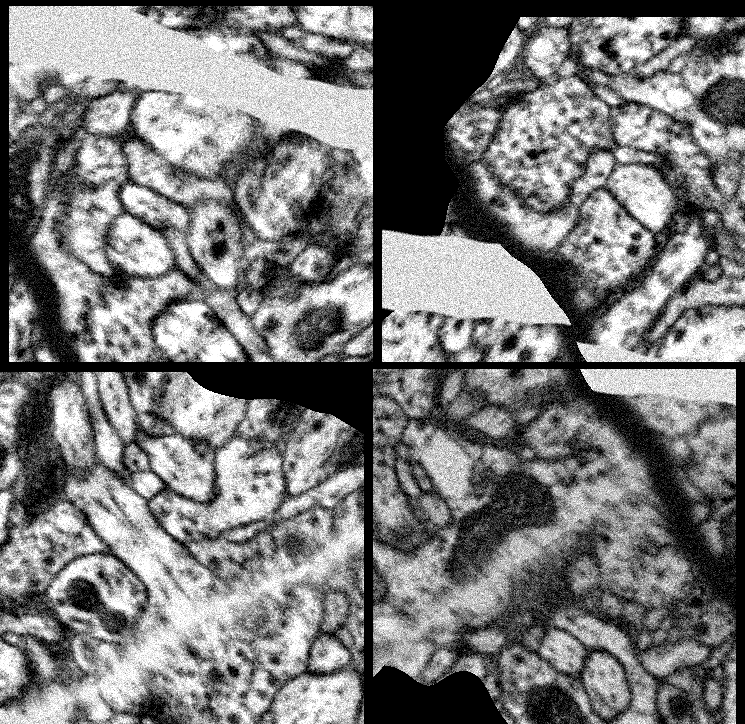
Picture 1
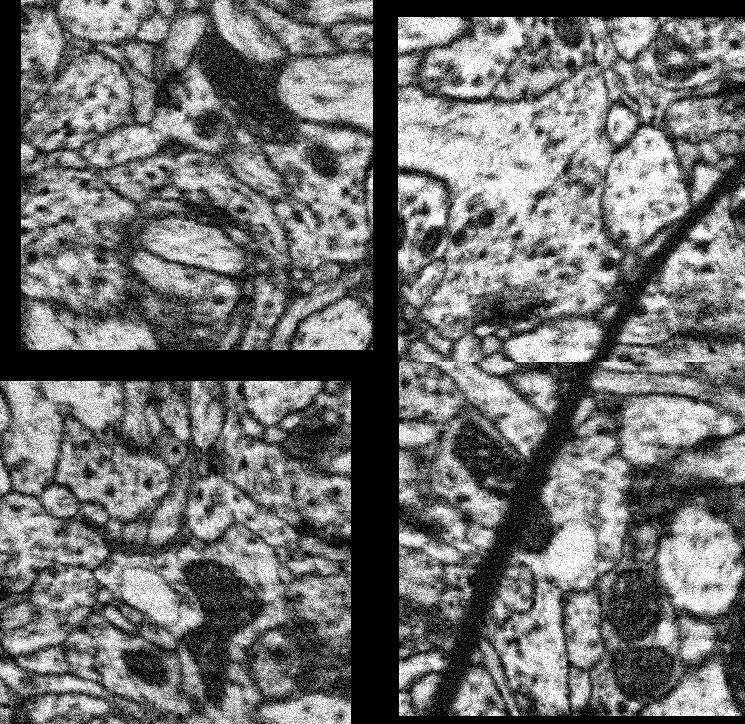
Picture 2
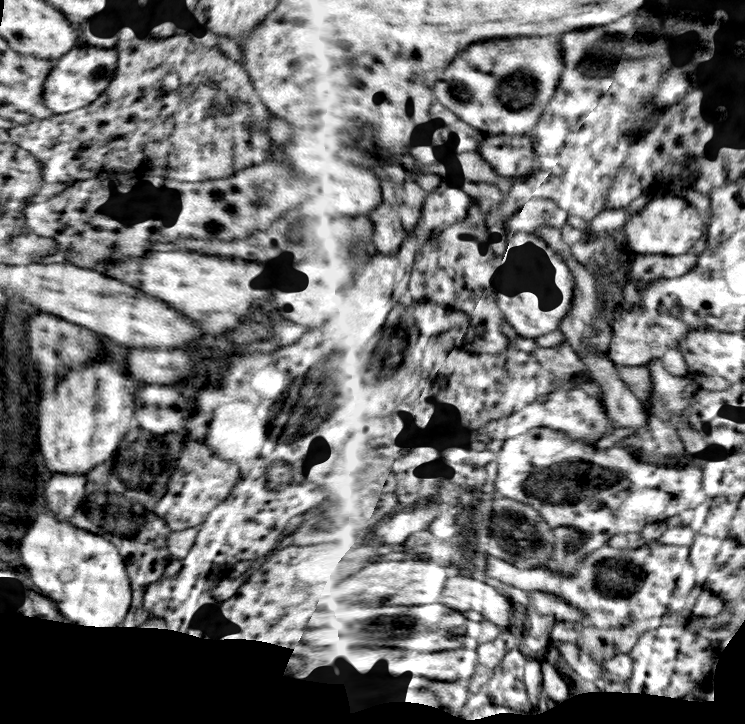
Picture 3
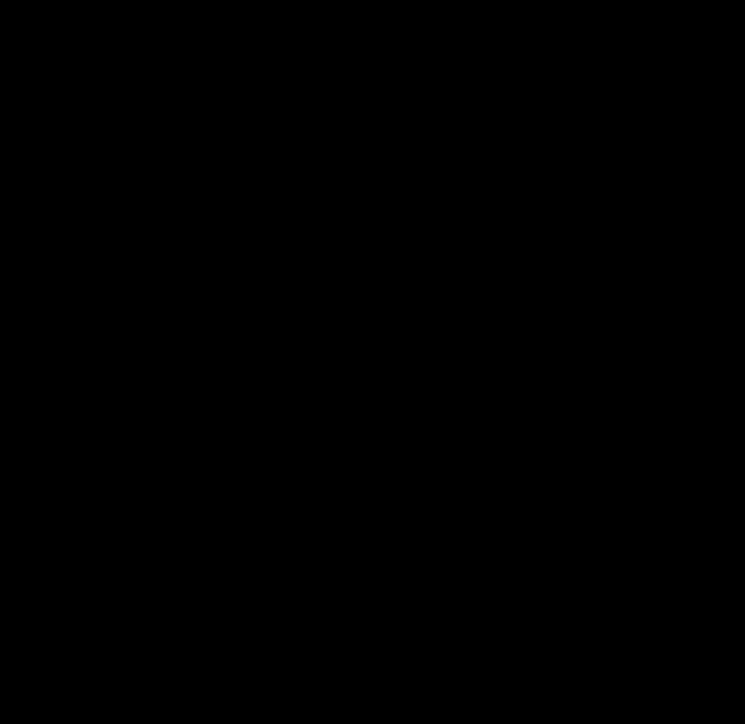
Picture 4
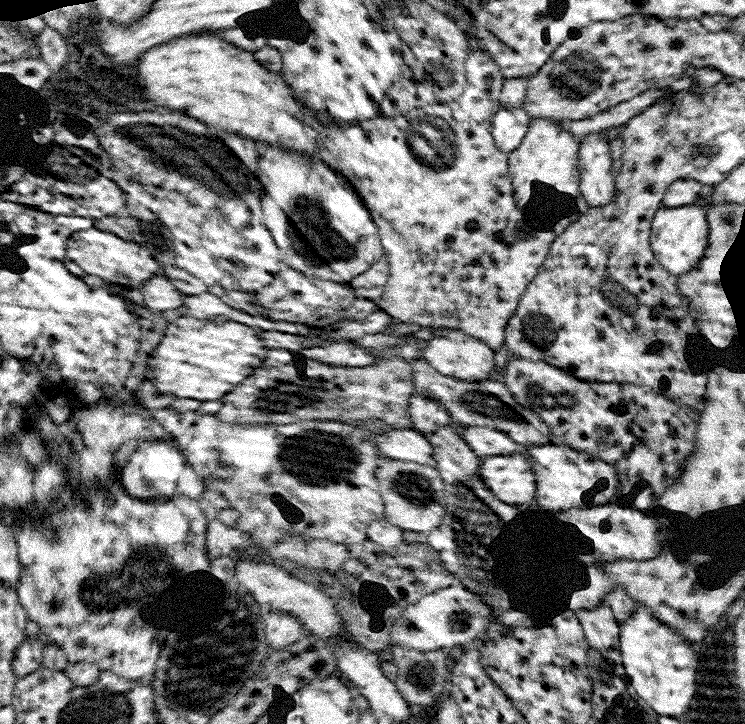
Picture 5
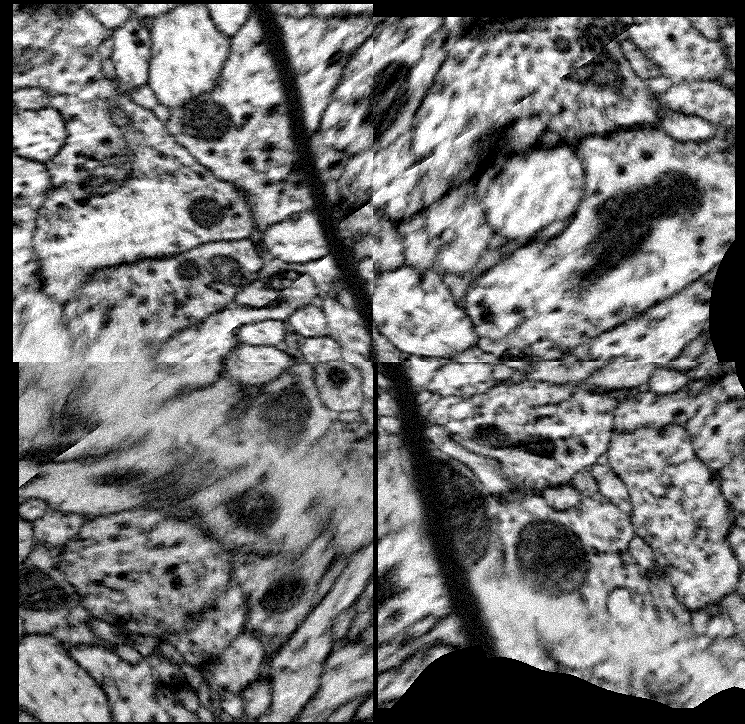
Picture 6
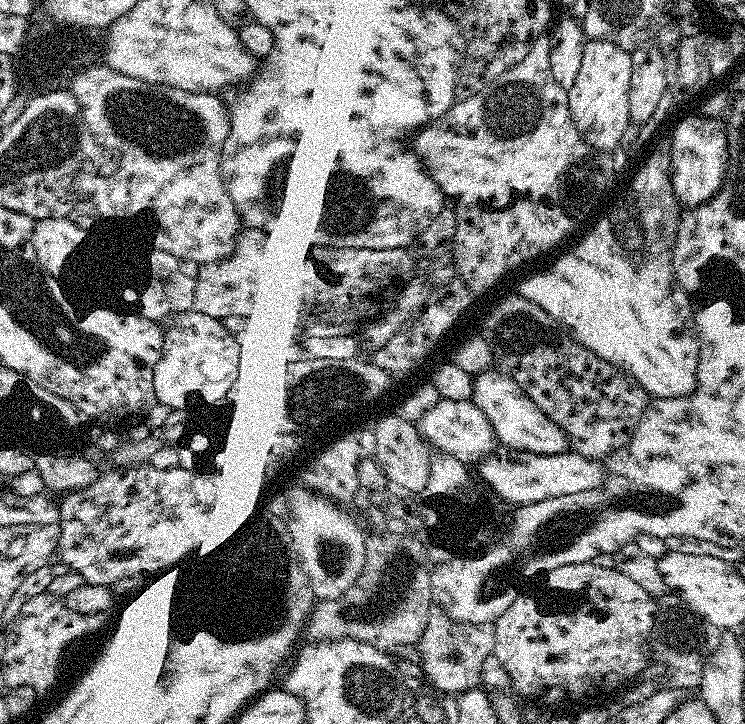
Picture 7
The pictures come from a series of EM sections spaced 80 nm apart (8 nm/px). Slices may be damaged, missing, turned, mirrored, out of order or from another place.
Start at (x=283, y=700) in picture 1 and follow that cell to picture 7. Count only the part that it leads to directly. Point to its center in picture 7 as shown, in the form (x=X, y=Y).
(x=601, y=92)

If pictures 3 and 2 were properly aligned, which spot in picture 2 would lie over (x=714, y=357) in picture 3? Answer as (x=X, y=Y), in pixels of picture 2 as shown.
(x=96, y=402)

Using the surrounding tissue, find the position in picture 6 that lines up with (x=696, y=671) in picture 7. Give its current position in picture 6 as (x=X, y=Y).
(x=27, y=621)

